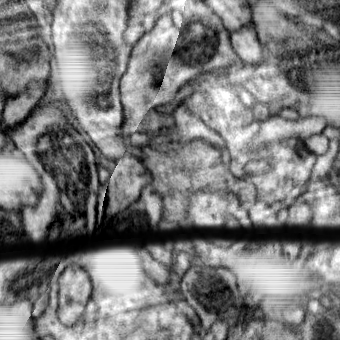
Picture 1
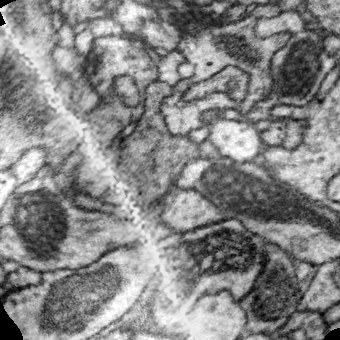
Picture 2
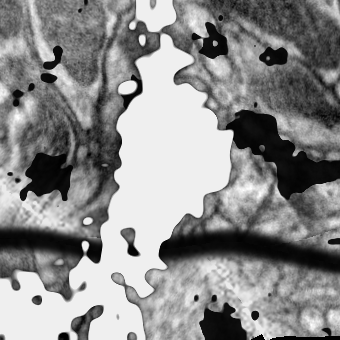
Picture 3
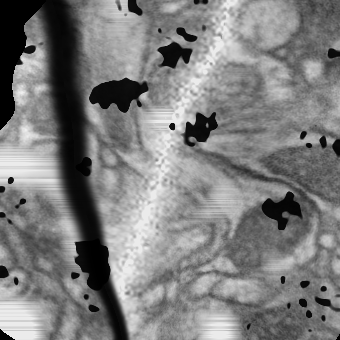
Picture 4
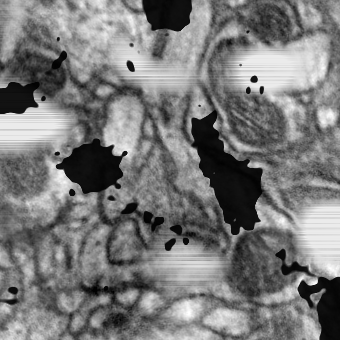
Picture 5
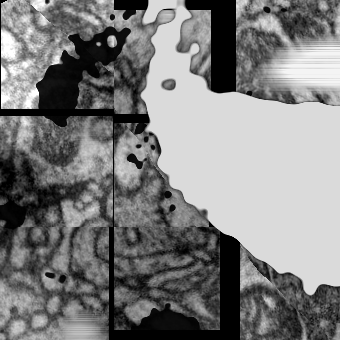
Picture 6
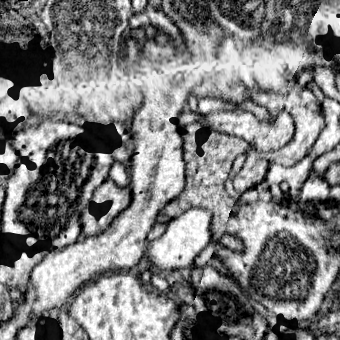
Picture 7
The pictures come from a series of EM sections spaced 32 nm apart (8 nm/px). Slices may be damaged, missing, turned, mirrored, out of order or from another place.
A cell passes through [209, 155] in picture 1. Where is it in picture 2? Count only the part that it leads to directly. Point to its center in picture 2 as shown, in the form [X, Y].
[158, 160]

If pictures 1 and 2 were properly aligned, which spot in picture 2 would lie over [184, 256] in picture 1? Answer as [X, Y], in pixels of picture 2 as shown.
[271, 110]

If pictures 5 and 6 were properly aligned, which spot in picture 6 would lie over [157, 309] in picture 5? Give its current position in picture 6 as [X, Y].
[123, 303]

